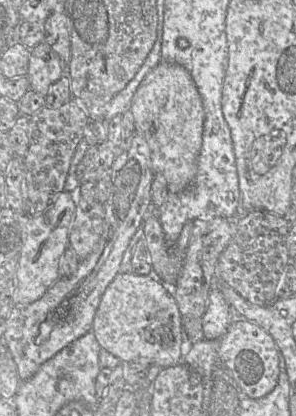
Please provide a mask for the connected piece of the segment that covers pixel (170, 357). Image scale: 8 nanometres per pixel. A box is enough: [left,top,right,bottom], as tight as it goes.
[91,272,191,368]

